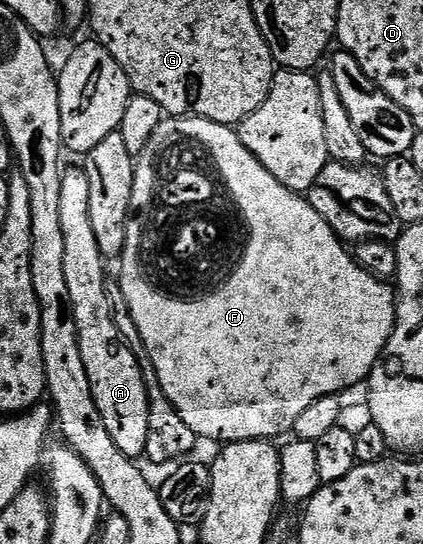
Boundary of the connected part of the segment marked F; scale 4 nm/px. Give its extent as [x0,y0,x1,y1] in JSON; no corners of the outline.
[120,117,395,444]

